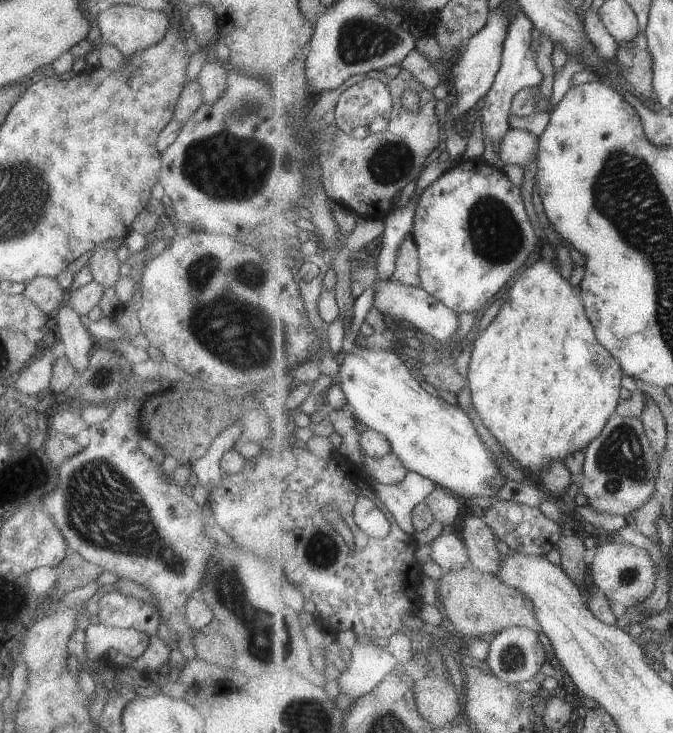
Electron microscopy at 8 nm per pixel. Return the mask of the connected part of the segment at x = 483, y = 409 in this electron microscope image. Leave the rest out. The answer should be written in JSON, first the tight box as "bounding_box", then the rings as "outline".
{"bounding_box":[469,259,626,477],"outline":[[[546,259],[536,262],[520,276],[520,279],[508,291],[510,292],[510,295],[507,296],[508,300],[504,302],[495,320],[480,334],[474,344],[469,370],[469,387],[472,392],[474,408],[485,426],[493,433],[500,444],[508,450],[511,458],[517,459],[523,469],[532,470],[534,477],[536,477],[539,475],[540,470],[552,466],[554,462],[566,460],[572,454],[576,454],[578,450],[584,450],[586,446],[591,445],[604,432],[608,422],[610,422],[623,400],[620,392],[622,392],[626,375],[622,363],[614,356],[613,352],[610,352],[598,340],[597,330],[594,328],[592,320],[590,320],[590,315],[579,288],[572,286],[570,280],[566,280],[561,272],[556,270],[556,266],[552,262]]]}

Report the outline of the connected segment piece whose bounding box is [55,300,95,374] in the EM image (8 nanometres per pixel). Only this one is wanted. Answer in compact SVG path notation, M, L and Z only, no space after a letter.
M66 300L55 313L62 342L64 343L65 356L72 368L78 373L88 368L88 351L95 343L90 331L82 325L80 314L76 312Z

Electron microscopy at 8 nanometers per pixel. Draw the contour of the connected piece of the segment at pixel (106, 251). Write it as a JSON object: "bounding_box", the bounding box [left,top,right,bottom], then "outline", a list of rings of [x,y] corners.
{"bounding_box":[87,245,121,288],"outline":[[[101,245],[92,252],[87,263],[87,267],[92,273],[93,280],[104,288],[116,286],[120,277],[121,262],[116,257],[116,251]]]}

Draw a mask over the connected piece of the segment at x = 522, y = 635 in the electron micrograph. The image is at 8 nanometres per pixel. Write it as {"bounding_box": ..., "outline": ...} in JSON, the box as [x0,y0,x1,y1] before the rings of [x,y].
{"bounding_box":[487,627,548,682],"outline":[[[512,627],[497,634],[490,641],[489,656],[487,662],[491,670],[502,680],[511,682],[526,682],[526,680],[536,681],[542,674],[544,666],[548,664],[546,648],[540,640],[540,636],[530,627]]]}

